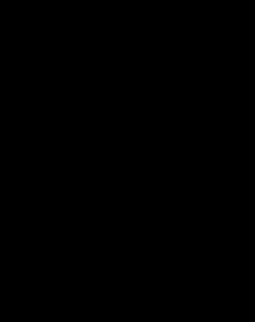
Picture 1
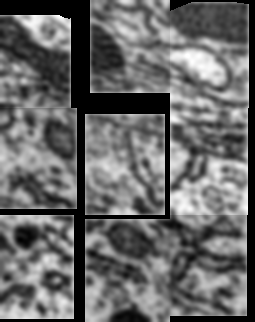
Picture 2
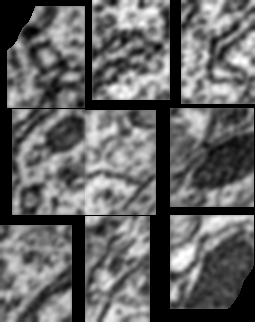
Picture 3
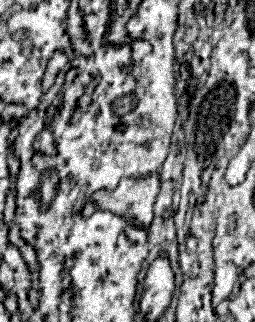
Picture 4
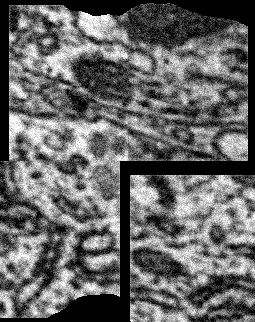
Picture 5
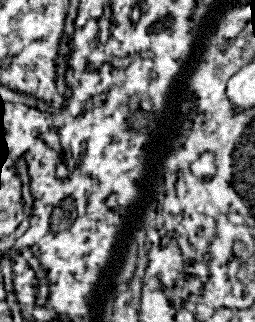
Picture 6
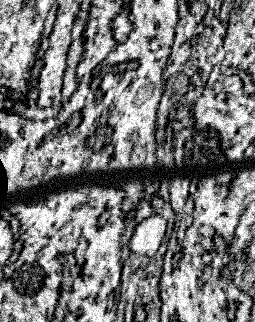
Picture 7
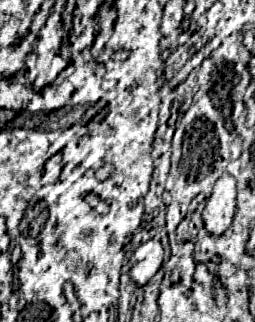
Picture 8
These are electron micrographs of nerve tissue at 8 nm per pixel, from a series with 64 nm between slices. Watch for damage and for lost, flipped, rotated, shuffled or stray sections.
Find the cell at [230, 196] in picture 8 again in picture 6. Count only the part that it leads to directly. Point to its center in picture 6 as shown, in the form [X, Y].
[205, 168]

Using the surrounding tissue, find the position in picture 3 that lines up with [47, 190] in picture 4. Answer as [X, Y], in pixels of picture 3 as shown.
[56, 140]

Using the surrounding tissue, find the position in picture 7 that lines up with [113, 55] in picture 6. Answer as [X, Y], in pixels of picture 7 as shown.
[97, 65]

